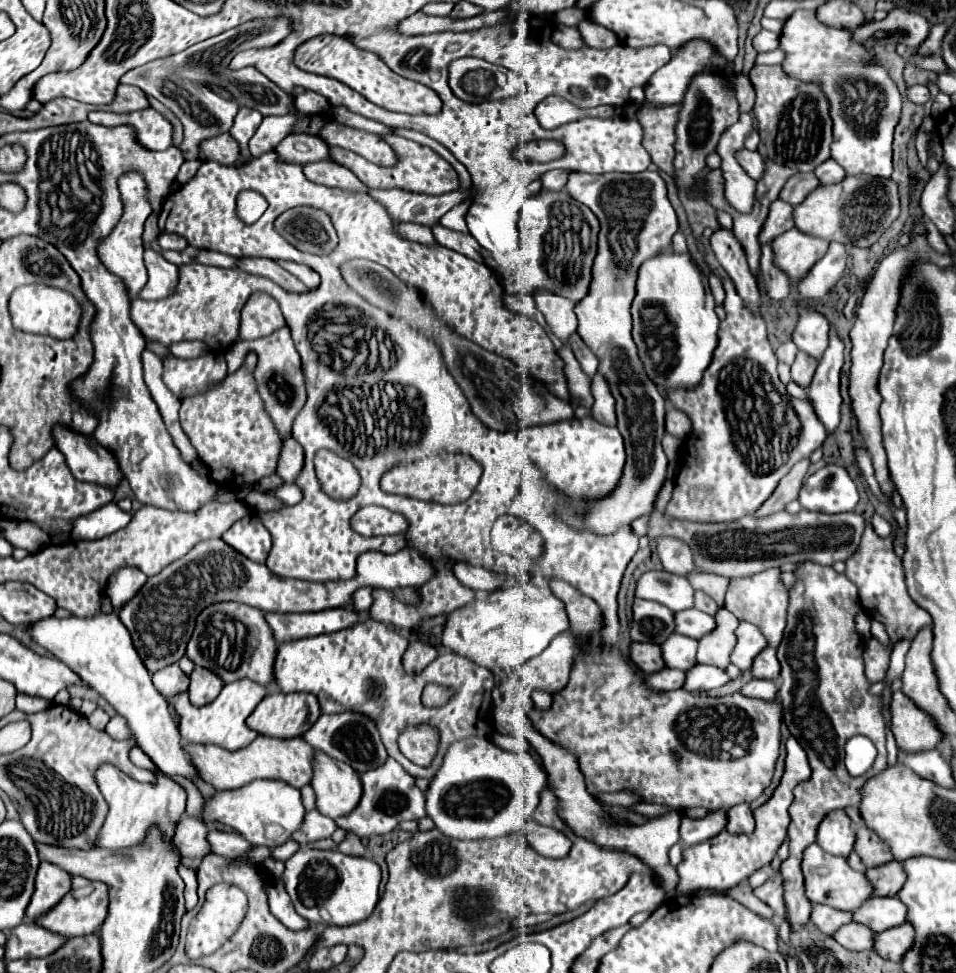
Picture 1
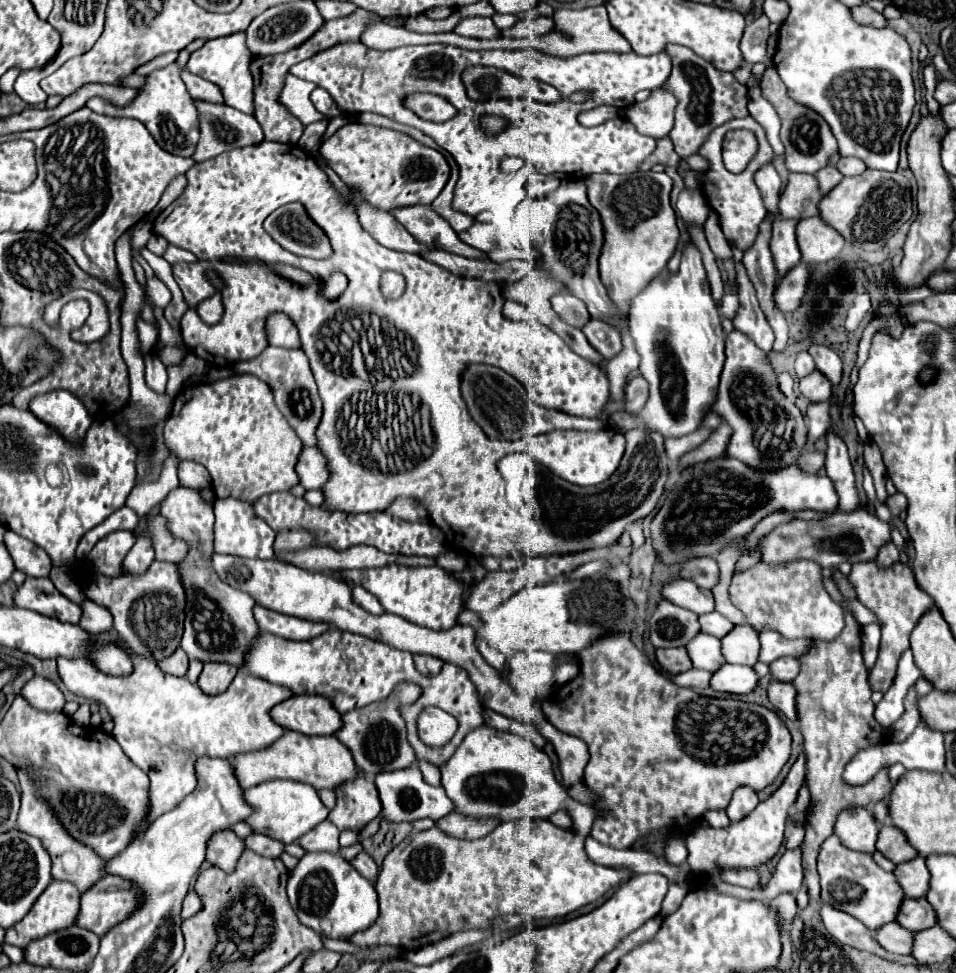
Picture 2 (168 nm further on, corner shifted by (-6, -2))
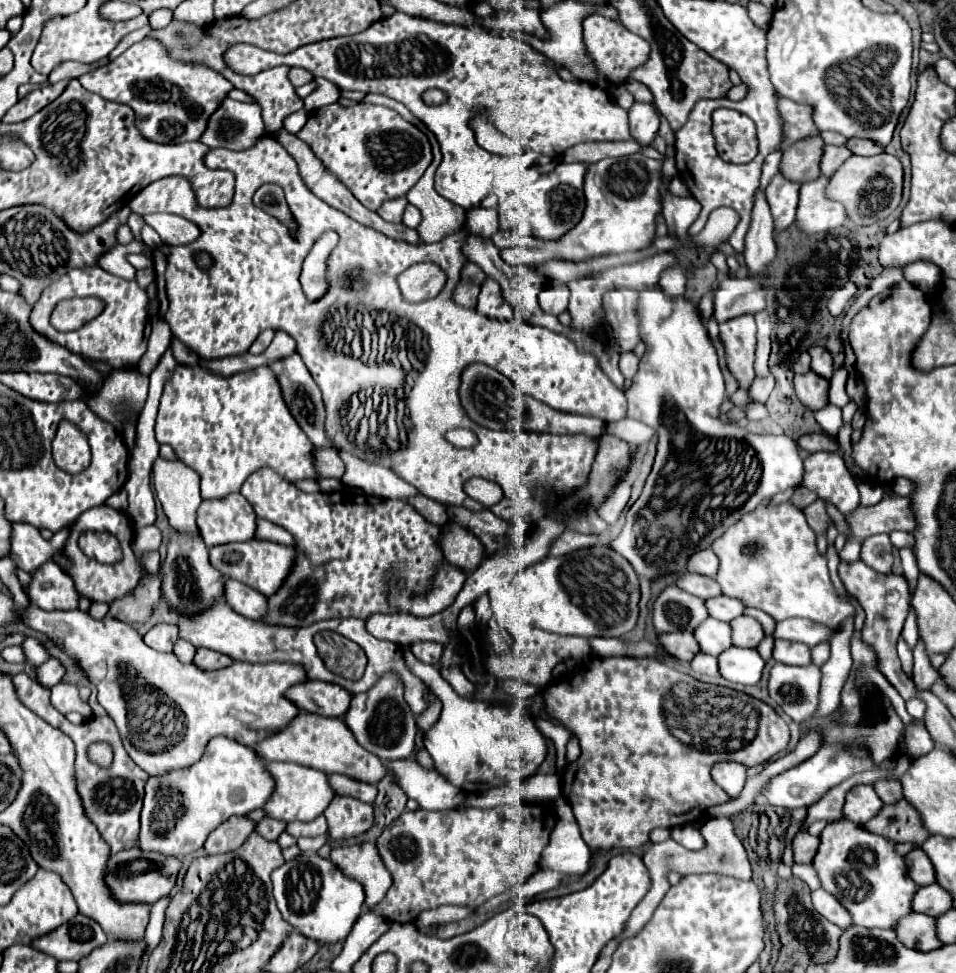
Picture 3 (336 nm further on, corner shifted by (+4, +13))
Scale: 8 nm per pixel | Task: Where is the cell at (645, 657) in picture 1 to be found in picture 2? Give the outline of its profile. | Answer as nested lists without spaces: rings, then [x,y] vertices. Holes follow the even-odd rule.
[[[660,648],[660,650],[656,650],[656,658],[658,658],[660,666],[666,672],[670,672],[672,676],[692,668],[692,660],[690,660],[686,648],[666,648],[666,650]]]

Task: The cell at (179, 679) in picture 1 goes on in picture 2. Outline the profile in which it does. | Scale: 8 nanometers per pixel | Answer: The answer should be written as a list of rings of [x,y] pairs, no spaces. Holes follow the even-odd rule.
[[[176,648],[174,654],[160,660],[160,668],[172,676],[184,676],[188,670],[188,656],[182,648]]]

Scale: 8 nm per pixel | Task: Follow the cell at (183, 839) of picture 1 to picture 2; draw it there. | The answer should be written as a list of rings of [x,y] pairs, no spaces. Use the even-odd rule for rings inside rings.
[[[224,830],[224,832],[218,832],[212,838],[212,842],[208,842],[206,860],[230,874],[236,868],[236,862],[244,850],[246,850],[244,840],[238,838],[232,830]]]

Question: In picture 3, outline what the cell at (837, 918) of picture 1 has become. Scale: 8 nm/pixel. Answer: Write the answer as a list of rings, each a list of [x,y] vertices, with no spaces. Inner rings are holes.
[[[824,889],[812,891],[812,903],[814,903],[814,909],[822,917],[826,917],[828,921],[832,921],[840,929],[848,929],[852,925],[850,913],[846,913],[846,909],[836,901],[836,897],[832,897],[830,893],[826,893]]]

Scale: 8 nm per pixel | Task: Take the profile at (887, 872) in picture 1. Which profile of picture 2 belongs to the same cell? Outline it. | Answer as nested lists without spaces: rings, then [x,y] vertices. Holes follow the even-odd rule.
[[[922,856],[900,864],[894,870],[894,874],[900,880],[900,886],[904,888],[904,894],[908,898],[924,898],[926,896],[926,892],[930,888],[930,872],[928,872]]]

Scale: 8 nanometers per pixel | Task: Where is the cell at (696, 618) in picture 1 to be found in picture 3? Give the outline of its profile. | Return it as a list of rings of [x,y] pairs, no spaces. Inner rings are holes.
[[[718,595],[718,597],[706,601],[706,609],[710,609],[710,617],[714,617],[718,621],[732,621],[734,617],[742,615],[744,605],[738,599]]]

